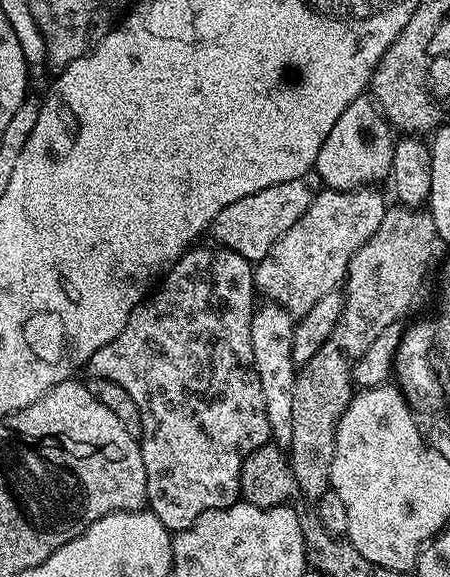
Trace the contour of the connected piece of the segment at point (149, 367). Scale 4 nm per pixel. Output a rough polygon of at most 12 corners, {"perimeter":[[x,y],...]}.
{"perimeter":[[188,249],[93,351],[169,531],[272,440],[255,271]]}

